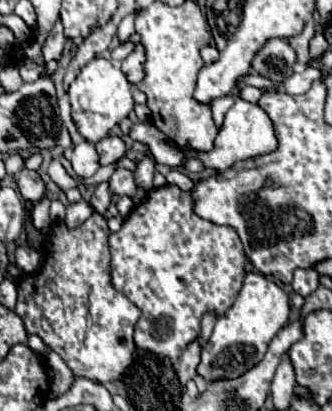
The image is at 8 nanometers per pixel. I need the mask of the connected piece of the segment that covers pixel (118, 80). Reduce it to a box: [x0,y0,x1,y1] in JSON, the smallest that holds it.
[69,59,133,143]

